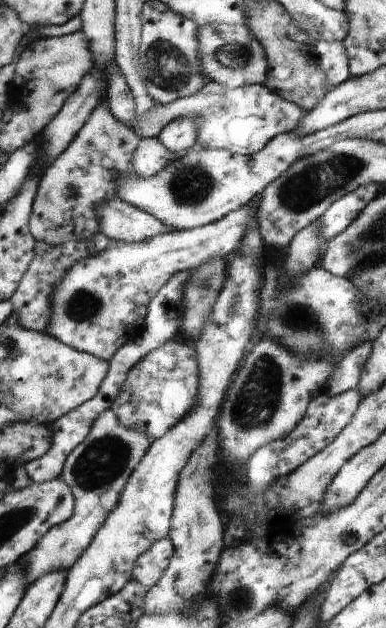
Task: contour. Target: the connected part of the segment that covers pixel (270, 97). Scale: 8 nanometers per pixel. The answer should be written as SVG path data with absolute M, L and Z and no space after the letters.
M208 79L207 85L198 94L175 99L169 105L157 104L157 107L151 109L151 115L147 115L145 119L135 116L132 130L140 139L156 138L163 127L174 119L195 118L196 143L199 147L227 150L248 156L262 150L279 134L295 132L305 115L306 111L298 104L283 99L265 85L251 84L232 88Z

